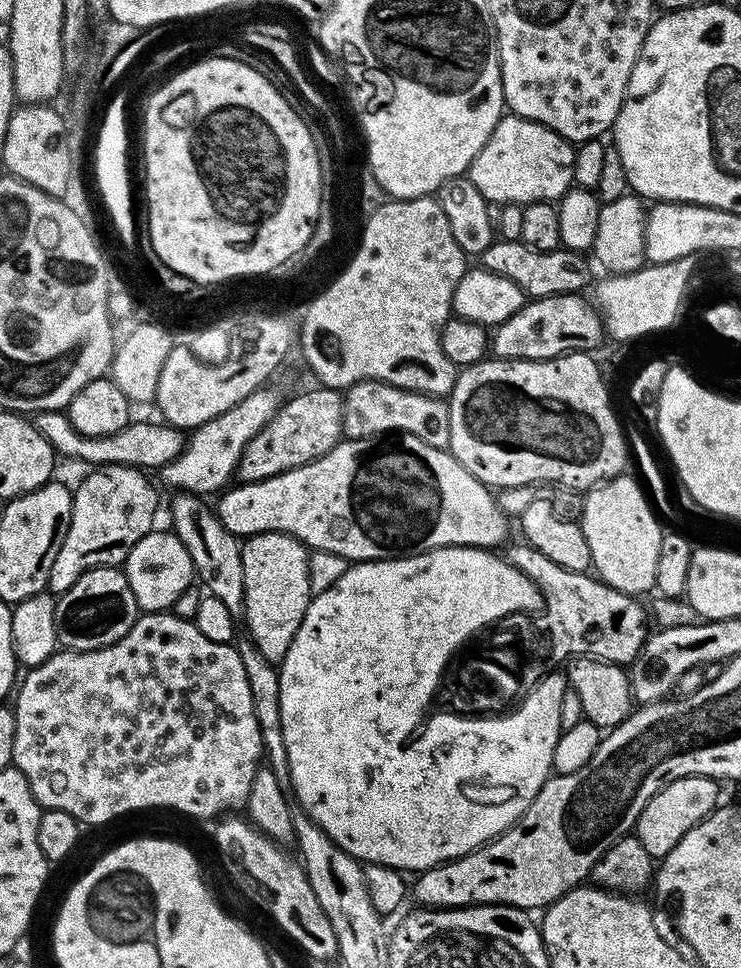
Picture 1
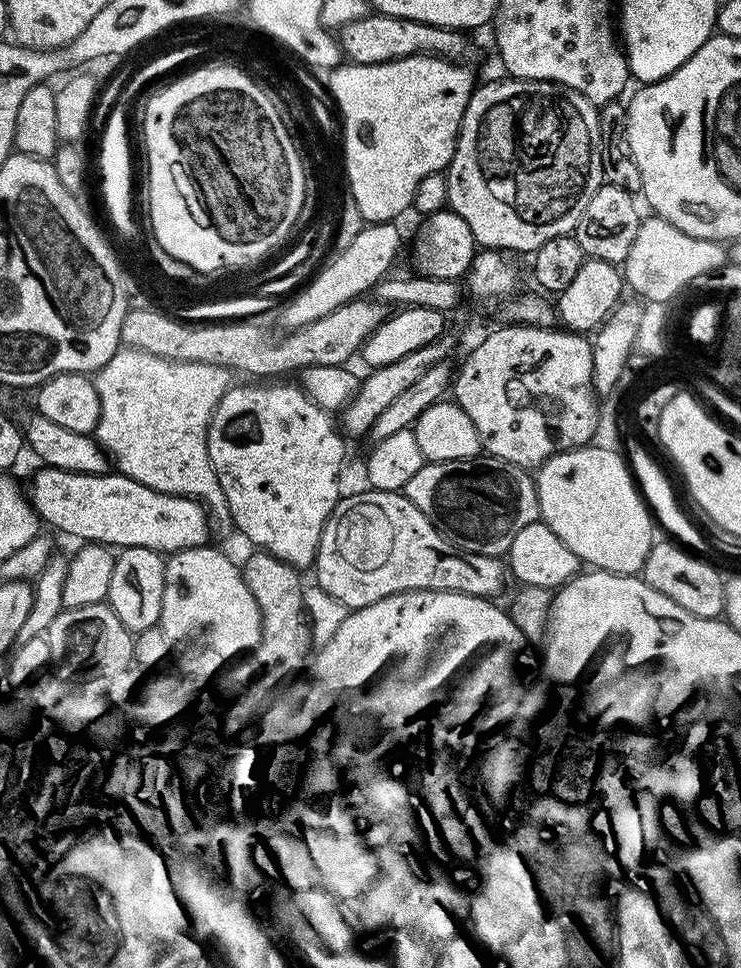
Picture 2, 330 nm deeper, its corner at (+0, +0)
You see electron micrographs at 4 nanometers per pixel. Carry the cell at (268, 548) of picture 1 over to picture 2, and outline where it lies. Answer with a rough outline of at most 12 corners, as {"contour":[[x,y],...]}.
{"contour":[[286,382],[229,387],[208,457],[234,528],[298,570],[345,437]]}

